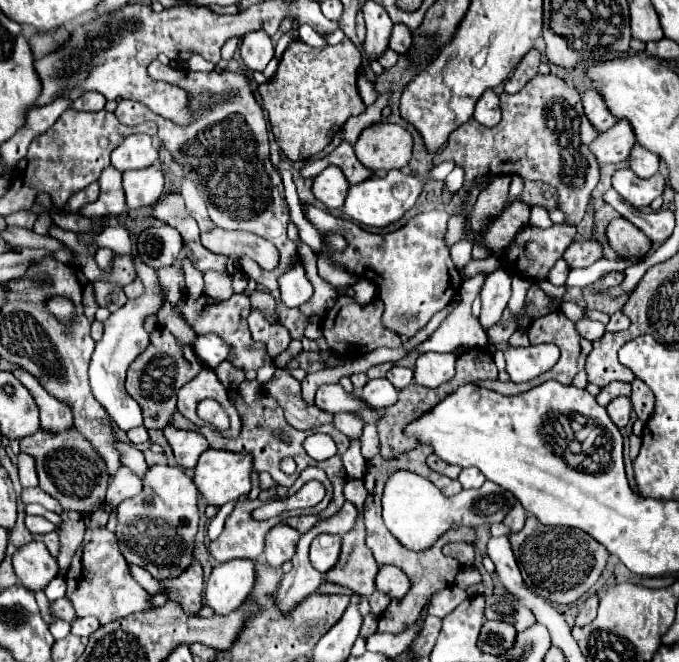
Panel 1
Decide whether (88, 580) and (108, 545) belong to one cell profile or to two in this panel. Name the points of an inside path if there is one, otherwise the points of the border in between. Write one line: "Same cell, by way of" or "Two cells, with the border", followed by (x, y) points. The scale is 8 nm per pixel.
Same cell, by way of (95, 563)

